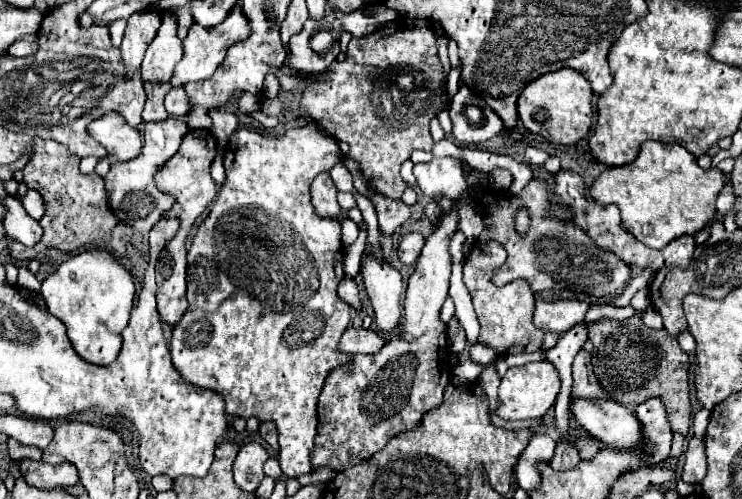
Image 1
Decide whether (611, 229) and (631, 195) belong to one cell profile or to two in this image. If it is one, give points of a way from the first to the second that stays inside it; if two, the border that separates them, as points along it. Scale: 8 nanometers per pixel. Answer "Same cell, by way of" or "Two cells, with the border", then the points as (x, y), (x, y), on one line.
Two cells, with the border (596, 202), (600, 206), (618, 206), (623, 229), (627, 233), (633, 234), (637, 240)

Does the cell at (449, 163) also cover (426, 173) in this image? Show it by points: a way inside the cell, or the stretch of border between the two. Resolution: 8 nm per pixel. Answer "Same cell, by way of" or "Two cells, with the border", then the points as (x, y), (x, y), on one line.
Same cell, by way of (434, 181)

